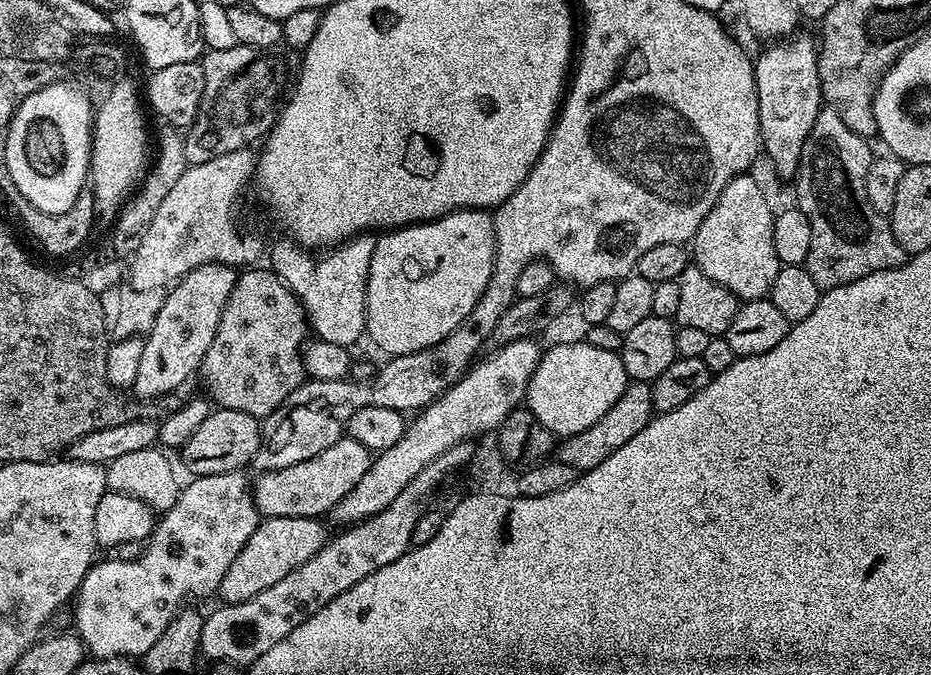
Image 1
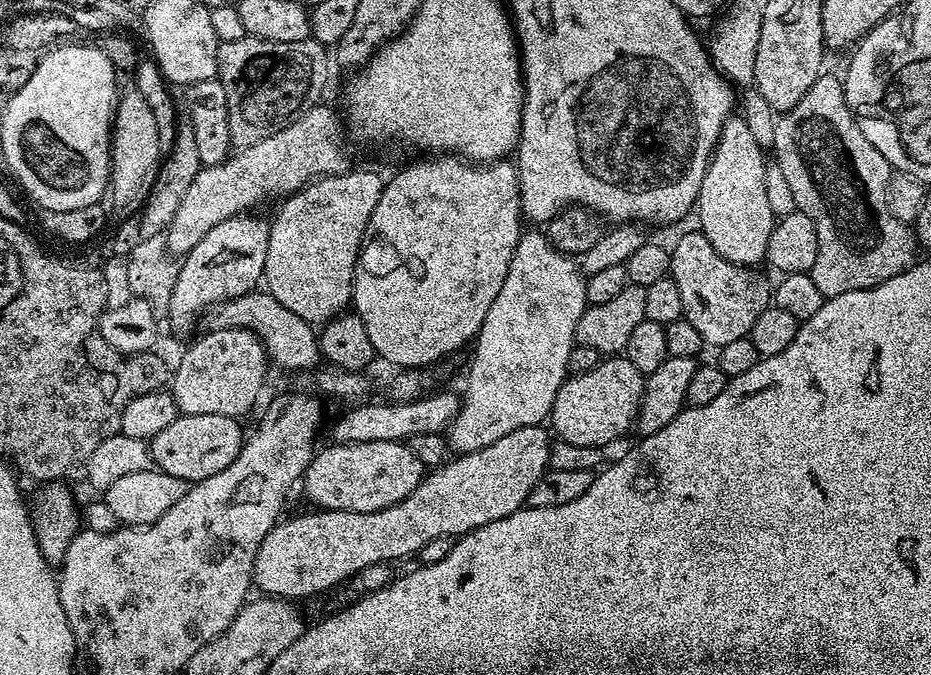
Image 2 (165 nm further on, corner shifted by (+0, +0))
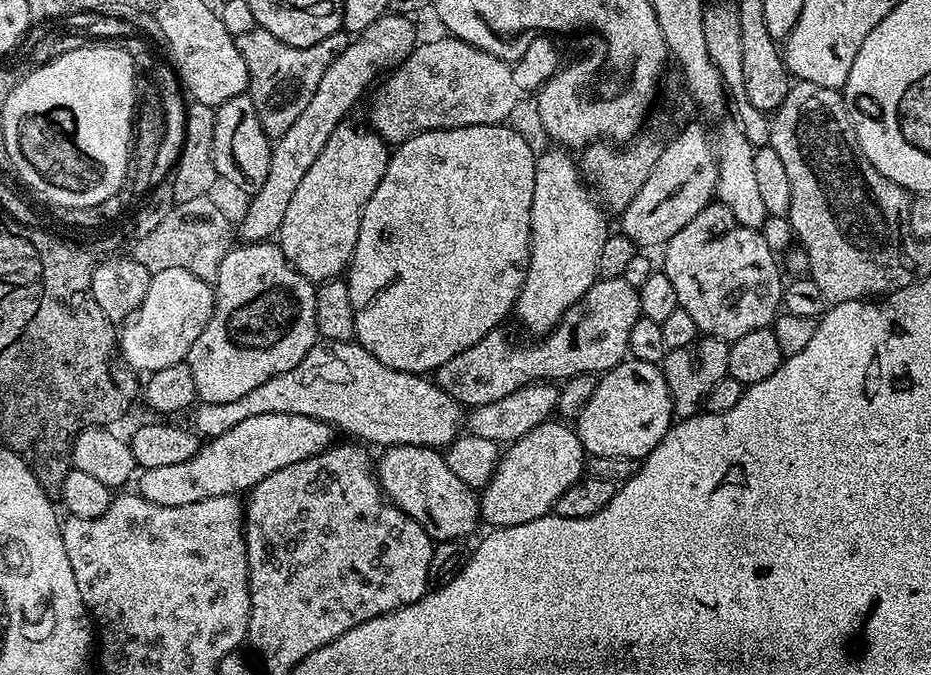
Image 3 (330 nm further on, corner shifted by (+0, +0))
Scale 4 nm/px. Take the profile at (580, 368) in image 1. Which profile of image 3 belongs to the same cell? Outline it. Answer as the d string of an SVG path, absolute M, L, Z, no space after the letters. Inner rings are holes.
M625 358L596 381L590 402L574 421L578 438L588 456L630 458L641 461L662 442L674 423L672 395L660 364Z

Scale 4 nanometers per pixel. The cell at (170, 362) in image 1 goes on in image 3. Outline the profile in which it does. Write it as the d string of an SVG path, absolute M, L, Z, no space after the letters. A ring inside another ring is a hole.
M386 14L378 18L374 26L366 26L366 30L359 33L344 51L335 53L326 74L322 74L322 82L318 82L318 90L314 90L314 98L310 98L306 110L298 114L294 126L290 126L286 134L275 137L266 182L262 182L259 190L251 193L248 209L238 223L241 241L264 242L279 233L286 206L290 206L290 198L294 198L298 182L306 178L306 170L314 166L330 134L334 134L338 125L345 123L347 116L344 115L359 102L364 87L379 72L387 73L401 64L416 47L416 28L408 20L411 19L404 14Z

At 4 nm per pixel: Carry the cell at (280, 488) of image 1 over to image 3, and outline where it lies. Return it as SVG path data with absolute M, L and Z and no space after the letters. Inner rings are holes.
M393 444L385 447L384 452L374 464L374 471L380 481L380 489L385 496L398 505L407 516L414 518L414 522L421 524L432 537L433 541L459 540L463 541L464 536L468 536L475 530L476 524L481 523L480 519L480 501L477 493L450 466L446 466L443 455L434 448L419 448L409 444Z

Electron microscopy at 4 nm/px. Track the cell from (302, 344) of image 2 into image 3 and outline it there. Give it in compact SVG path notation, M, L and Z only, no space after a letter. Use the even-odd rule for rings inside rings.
M180 268L153 271L146 296L124 326L128 328L119 329L119 359L121 356L129 369L143 374L162 370L162 366L181 363L187 357L190 346L194 346L198 334L206 330L206 322L210 322L210 314L215 305L213 285L196 277L190 270Z

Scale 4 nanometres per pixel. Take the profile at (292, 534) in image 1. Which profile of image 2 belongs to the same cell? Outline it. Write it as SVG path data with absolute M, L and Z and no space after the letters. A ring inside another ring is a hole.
M535 424L534 426L522 426L522 430L514 430L511 434L505 434L503 438L498 438L498 442L490 442L490 446L482 446L482 450L474 450L473 452L465 452L457 455L455 458L449 459L438 468L433 468L425 475L424 481L416 487L410 494L406 494L406 498L402 502L398 502L394 506L386 506L382 510L374 510L373 512L347 512L346 510L338 510L337 512L329 512L327 510L308 510L305 516L292 516L281 519L270 530L270 534L266 534L266 538L262 538L262 542L258 546L258 554L254 558L254 570L252 571L252 582L259 591L266 596L274 596L282 600L291 600L293 602L301 602L307 596L320 596L323 592L328 592L331 588L336 588L340 583L347 581L349 578L357 576L362 570L366 570L375 564L388 564L392 560L404 560L407 556L415 557L422 550L422 546L426 546L426 542L431 542L433 538L439 536L450 536L459 538L468 532L478 530L478 526L486 526L486 522L498 522L498 518L506 518L510 514L514 514L520 508L525 507L528 502L530 490L534 490L534 482L538 482L538 478L542 478L542 474L547 472L550 467L552 458L553 441L547 427Z

